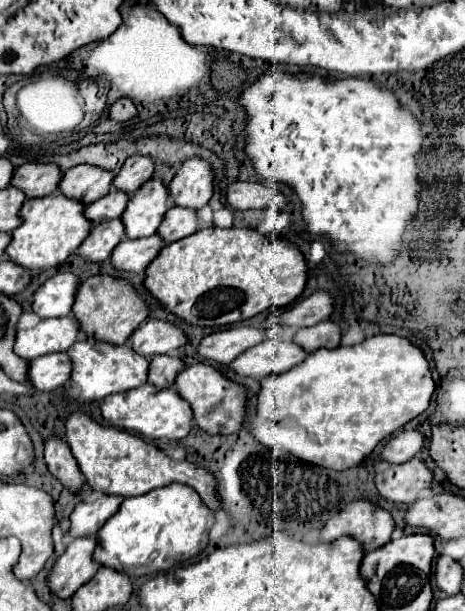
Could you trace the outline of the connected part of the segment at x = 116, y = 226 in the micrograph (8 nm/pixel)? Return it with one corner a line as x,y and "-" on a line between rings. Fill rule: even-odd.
111,219
93,227
85,243
77,249
77,253
89,261
105,261
111,257
115,245
119,245
125,237
125,225
121,219

